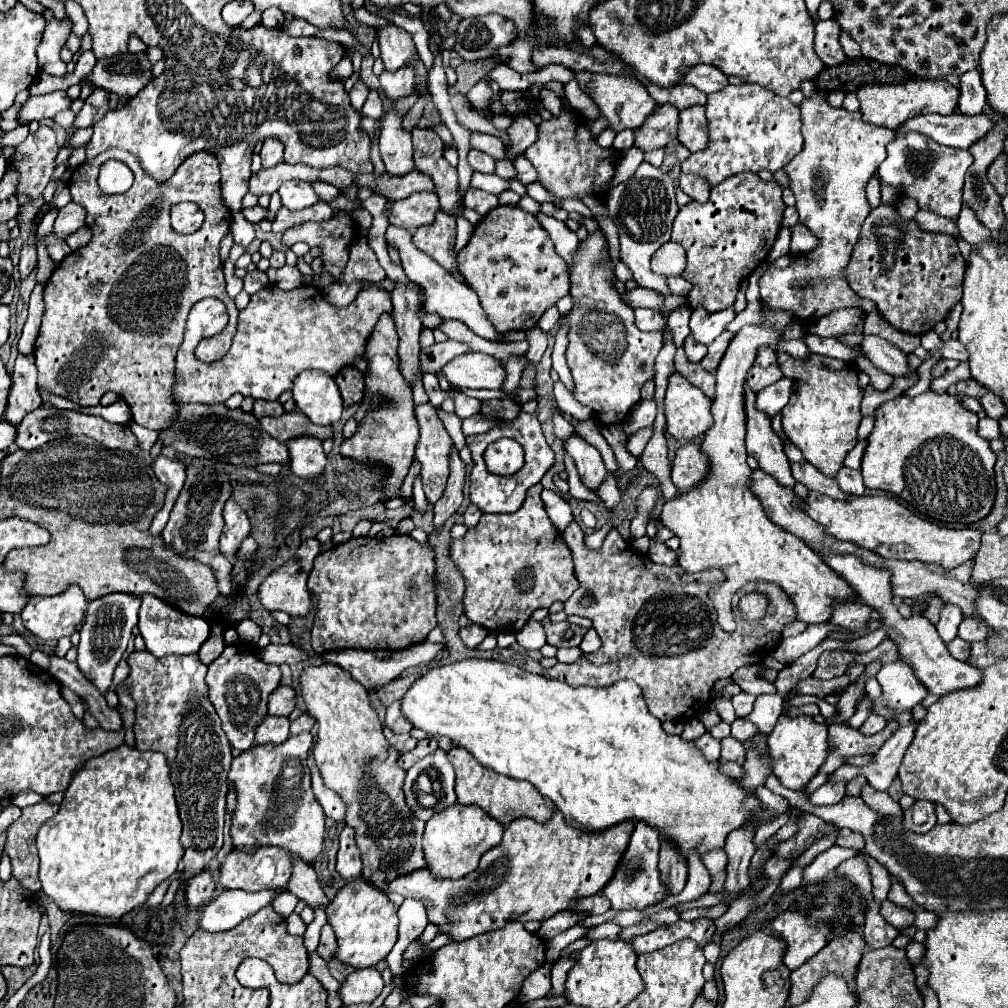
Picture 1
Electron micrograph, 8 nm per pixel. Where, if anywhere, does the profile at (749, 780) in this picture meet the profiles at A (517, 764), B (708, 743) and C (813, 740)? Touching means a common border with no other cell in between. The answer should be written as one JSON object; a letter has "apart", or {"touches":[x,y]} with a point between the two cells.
{"A":{"touches":[743,788]},"B":"apart","C":{"touches":[769,754]}}

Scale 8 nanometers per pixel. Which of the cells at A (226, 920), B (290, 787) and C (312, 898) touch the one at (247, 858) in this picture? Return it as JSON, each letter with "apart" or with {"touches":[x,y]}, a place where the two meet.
{"A":{"touches":[253,890]},"B":{"touches":[261,845]},"C":{"touches":[291,872]}}

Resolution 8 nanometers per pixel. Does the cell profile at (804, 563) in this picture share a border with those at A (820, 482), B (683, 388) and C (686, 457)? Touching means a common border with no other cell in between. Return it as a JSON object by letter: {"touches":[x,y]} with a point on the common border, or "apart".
{"A":"apart","B":{"touches":[711,416]},"C":{"touches":[704,474]}}

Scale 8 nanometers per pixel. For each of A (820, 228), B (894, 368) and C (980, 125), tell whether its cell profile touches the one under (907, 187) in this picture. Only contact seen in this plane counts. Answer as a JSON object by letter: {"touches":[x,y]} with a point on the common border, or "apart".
{"A":{"touches":[886,154]},"B":"apart","C":{"touches":[932,139]}}

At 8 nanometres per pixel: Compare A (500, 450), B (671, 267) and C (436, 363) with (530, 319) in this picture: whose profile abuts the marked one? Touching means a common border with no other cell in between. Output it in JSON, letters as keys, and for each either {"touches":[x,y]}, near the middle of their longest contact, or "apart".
{"A":"apart","B":"apart","C":"apart"}

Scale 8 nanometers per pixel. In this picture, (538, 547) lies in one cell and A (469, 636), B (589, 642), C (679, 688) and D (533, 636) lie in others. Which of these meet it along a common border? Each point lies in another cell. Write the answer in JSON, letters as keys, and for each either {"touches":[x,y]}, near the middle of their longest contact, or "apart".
{"A":{"touches":[481,626]},"B":"apart","C":{"touches":[573,566]},"D":{"touches":[522,626]}}

